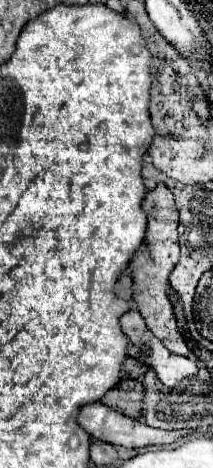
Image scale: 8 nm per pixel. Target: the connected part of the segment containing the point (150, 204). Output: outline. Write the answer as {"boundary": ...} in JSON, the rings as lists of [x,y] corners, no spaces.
{"boundary":[[[158,184],[156,190],[146,194],[142,208],[148,214],[148,230],[146,230],[146,238],[144,238],[142,246],[136,250],[136,254],[130,262],[132,276],[134,276],[134,284],[132,284],[134,300],[138,304],[140,314],[144,316],[148,328],[156,334],[156,338],[160,338],[166,344],[166,348],[170,352],[182,354],[182,356],[194,356],[178,330],[178,322],[176,322],[176,316],[174,316],[174,310],[172,310],[172,304],[168,298],[168,286],[170,286],[168,276],[180,258],[178,210],[174,204],[174,196],[164,184]]]}

